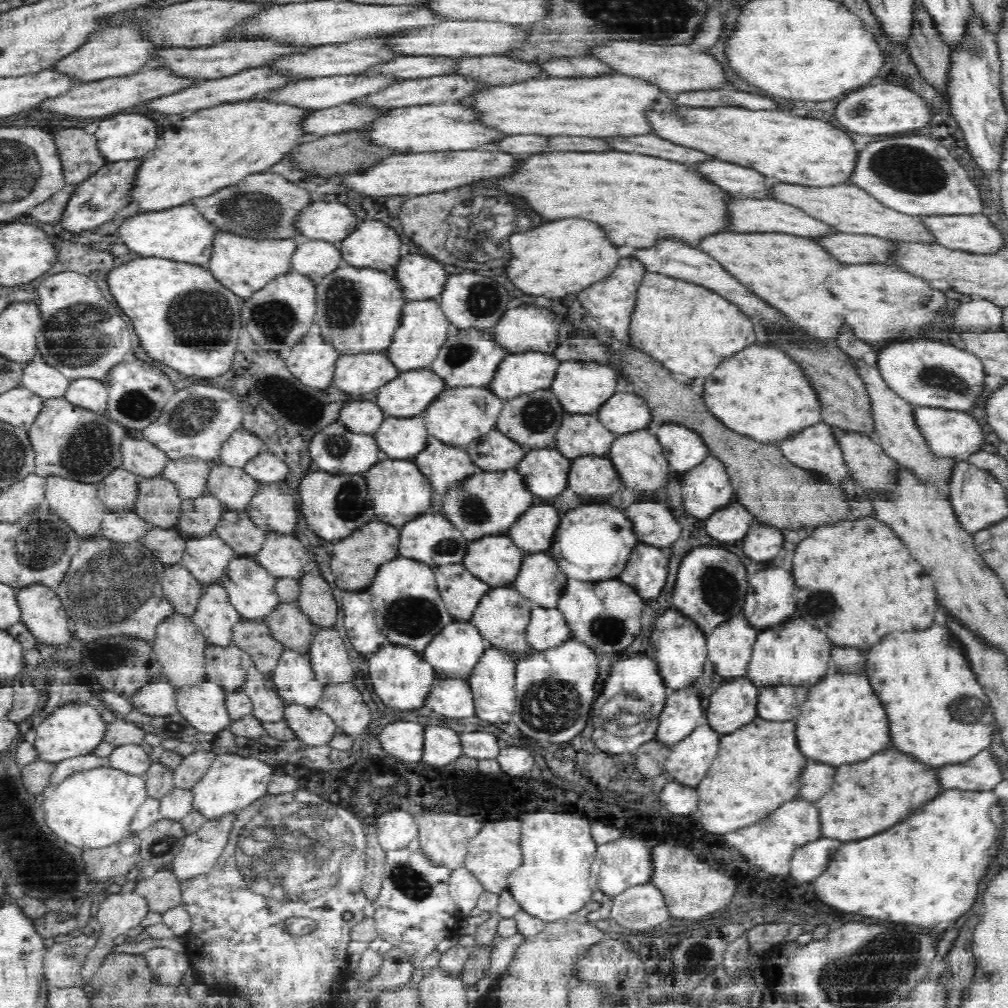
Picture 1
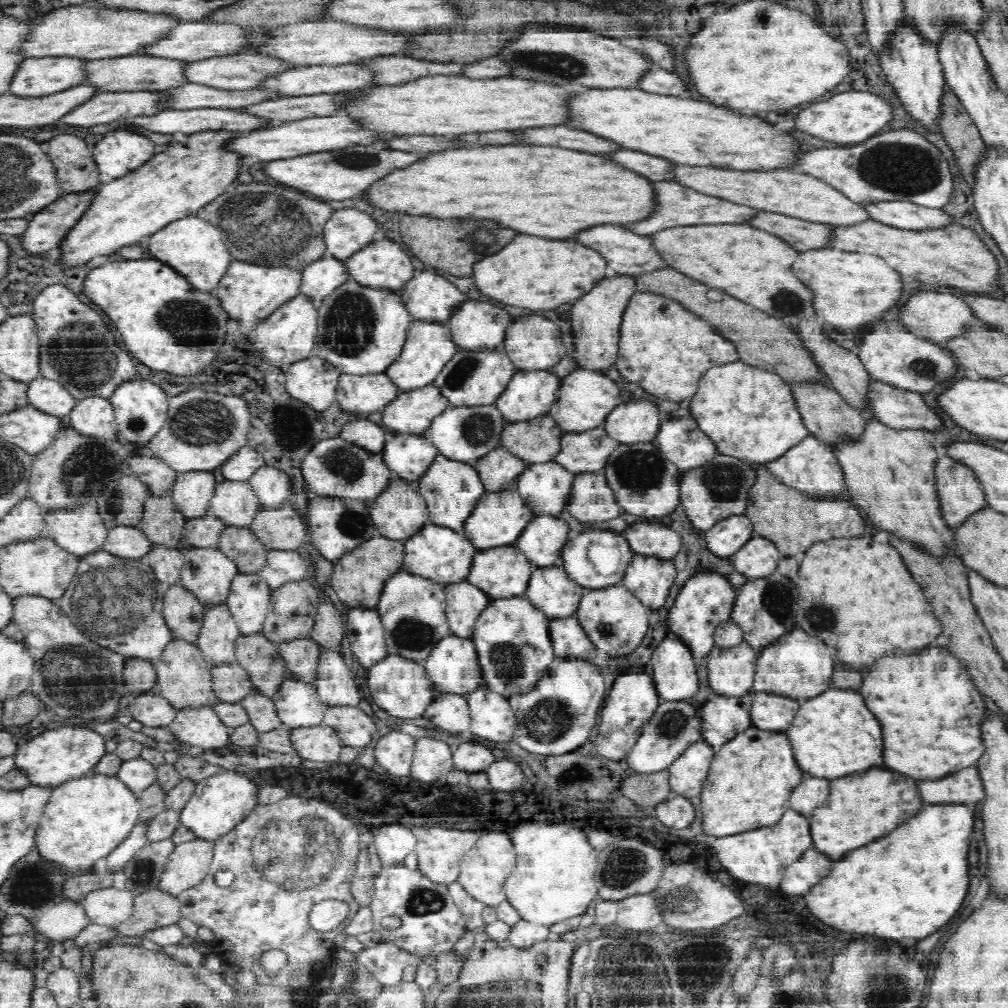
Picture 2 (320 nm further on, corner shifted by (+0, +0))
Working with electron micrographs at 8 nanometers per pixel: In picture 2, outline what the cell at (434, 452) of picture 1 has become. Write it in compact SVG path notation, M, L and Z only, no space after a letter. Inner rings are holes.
M438 453L437 458L434 458L432 464L420 476L417 491L426 501L429 522L462 532L464 520L474 510L476 500L486 490L478 471L470 463L448 459Z

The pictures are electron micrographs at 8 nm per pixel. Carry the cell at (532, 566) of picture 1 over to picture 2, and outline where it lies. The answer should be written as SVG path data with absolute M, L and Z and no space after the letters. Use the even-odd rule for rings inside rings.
M554 564L535 566L526 586L524 595L549 617L566 618L575 614L579 600L586 591L583 585L574 582L564 570L565 568L556 568Z

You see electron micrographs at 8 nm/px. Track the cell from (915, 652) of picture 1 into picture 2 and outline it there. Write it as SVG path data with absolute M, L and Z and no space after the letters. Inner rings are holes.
M920 648L908 656L886 656L876 662L862 686L868 708L882 722L884 730L884 762L888 768L904 772L912 778L942 778L950 772L958 772L972 766L982 757L986 748L982 744L983 722L988 718L988 710L983 694L971 679L963 662L944 648Z

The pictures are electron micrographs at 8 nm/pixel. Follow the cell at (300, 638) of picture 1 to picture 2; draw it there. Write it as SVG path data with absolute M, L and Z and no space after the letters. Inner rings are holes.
M310 636L282 640L277 646L285 660L289 676L300 679L302 682L313 682L316 678L322 646Z

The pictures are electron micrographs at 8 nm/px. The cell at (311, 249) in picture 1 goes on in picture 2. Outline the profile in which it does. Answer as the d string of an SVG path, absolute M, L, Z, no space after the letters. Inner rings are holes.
M326 254L308 262L300 272L299 292L318 303L350 278L345 259Z

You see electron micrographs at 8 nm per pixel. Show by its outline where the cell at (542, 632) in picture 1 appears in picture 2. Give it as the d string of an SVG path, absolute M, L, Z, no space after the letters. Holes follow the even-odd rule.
M575 614L566 618L550 617L548 630L555 656L579 656L590 662L595 660L596 647L586 636Z

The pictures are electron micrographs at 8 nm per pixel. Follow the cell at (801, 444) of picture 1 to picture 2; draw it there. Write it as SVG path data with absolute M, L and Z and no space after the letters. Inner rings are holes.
M810 434L798 443L778 458L765 463L765 465L784 484L804 490L804 492L812 494L814 497L840 495L847 486L845 485L845 474L839 459L836 458L835 450Z

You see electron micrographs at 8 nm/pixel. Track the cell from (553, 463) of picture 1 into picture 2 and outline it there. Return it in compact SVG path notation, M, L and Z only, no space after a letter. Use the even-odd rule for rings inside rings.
M555 460L528 463L517 478L517 491L535 514L556 514L569 501L575 473Z

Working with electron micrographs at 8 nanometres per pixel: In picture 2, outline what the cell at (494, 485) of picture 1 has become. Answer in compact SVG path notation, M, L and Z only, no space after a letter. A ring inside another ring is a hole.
M516 490L485 491L476 500L474 510L464 520L462 532L478 550L515 542L534 517L534 512L526 504L526 499Z

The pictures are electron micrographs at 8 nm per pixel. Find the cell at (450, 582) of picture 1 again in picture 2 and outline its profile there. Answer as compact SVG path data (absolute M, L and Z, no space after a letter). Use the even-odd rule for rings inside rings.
M467 579L450 582L444 587L445 618L453 634L471 637L476 619L491 598Z

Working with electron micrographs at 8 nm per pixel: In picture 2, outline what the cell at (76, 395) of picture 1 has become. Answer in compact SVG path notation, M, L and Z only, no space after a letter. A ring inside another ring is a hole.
M89 395L77 400L66 420L82 434L117 437L114 407L108 397Z

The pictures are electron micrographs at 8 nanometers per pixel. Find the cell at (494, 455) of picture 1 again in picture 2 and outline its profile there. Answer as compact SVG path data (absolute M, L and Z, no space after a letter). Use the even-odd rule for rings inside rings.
M503 447L482 454L470 464L478 471L486 491L506 490L528 462Z

